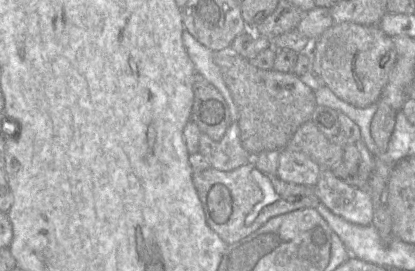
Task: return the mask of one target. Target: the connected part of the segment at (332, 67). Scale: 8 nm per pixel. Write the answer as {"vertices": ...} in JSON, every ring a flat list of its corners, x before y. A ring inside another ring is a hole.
{"vertices":[[333,24,311,43,311,48,313,74,338,98,357,108,366,108,378,102,397,60,393,38,378,25]]}

